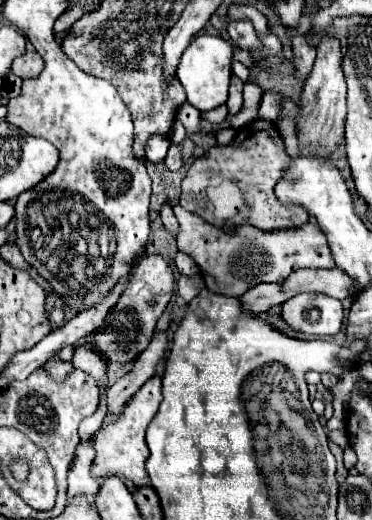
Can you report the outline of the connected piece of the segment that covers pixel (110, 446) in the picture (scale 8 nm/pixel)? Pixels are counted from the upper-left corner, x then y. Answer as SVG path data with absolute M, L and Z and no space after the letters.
M153 376L149 378L141 390L135 394L135 398L125 406L125 414L113 426L105 426L105 430L97 432L91 438L91 444L97 450L97 456L91 464L91 476L101 478L101 476L119 476L121 480L131 480L137 486L147 486L149 478L145 472L145 462L149 458L149 450L145 444L145 430L153 416L157 414L157 408L161 404L161 378Z

